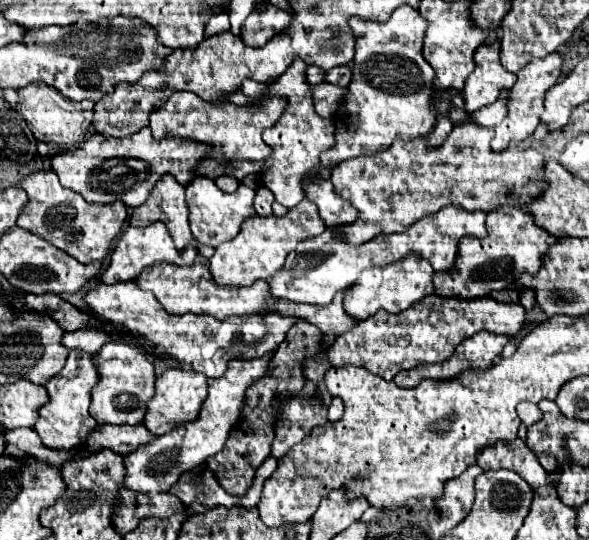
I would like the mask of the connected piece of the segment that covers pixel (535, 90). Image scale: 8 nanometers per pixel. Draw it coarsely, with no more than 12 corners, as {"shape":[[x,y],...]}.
{"shape":[[562,55],[518,71],[508,115],[494,127],[494,151],[526,141],[544,95],[562,73]]}

